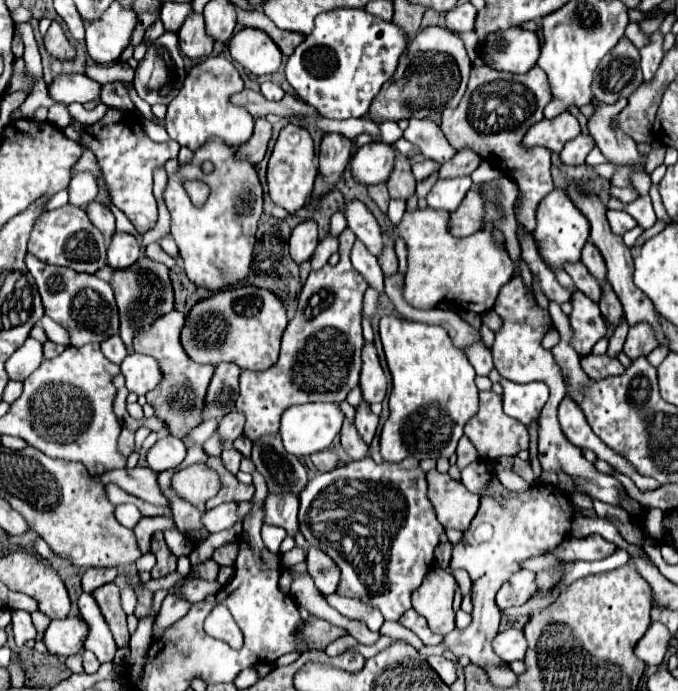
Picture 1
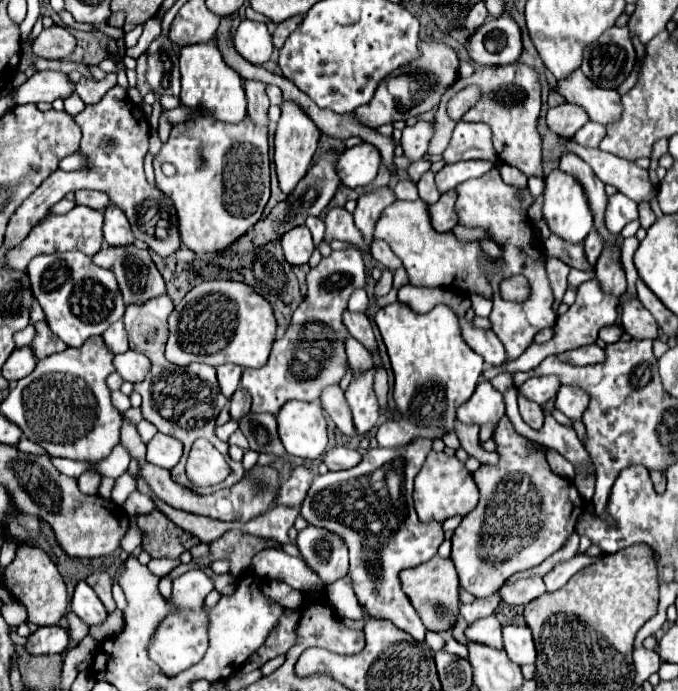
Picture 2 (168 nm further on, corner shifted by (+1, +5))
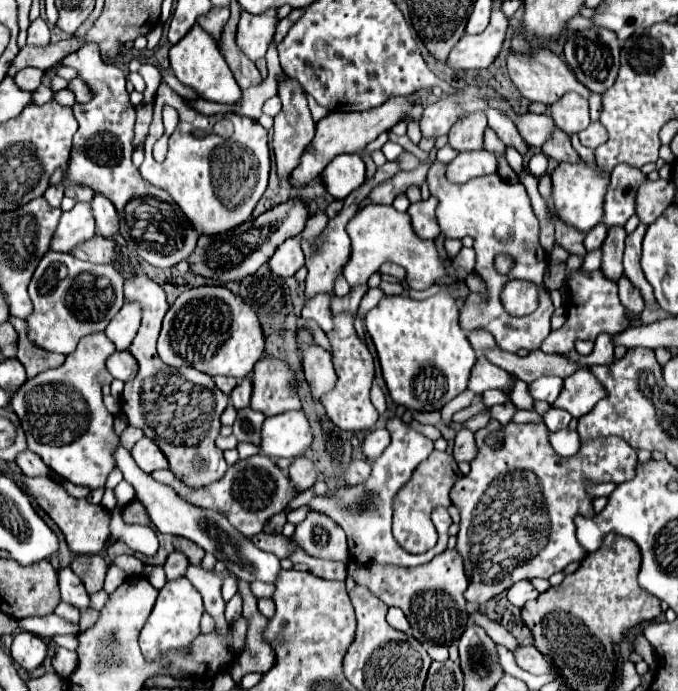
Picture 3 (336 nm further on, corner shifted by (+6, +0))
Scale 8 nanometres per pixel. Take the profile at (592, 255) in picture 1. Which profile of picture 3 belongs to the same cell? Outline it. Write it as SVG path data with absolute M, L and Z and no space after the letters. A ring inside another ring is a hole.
M599 223L597 227L593 227L593 229L587 233L587 237L585 237L585 249L587 249L587 251L599 249L599 247L603 245L605 237L607 237L607 227L605 227L603 223Z

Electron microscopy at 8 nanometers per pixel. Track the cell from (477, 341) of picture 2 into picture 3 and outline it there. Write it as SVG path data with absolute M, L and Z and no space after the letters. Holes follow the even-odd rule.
M495 347L493 351L485 351L485 357L493 365L505 369L507 373L513 373L517 379L527 381L527 383L533 383L535 379L539 379L543 375L557 375L557 377L565 379L579 369L565 357L547 355L543 351L533 351L527 357L519 357L515 353L505 353L503 349Z

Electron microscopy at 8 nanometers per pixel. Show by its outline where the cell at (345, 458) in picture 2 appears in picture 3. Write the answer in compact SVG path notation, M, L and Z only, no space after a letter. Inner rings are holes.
M351 461L349 469L345 473L345 481L347 481L347 485L359 485L369 475L371 475L371 463L369 461Z

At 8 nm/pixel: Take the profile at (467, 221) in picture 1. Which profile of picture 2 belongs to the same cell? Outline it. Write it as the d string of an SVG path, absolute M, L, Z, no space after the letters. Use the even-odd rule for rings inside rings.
M456 190L454 192L446 192L446 196L440 196L440 200L430 206L430 218L432 218L434 230L450 232L458 224L458 214L454 210L456 196L458 196Z

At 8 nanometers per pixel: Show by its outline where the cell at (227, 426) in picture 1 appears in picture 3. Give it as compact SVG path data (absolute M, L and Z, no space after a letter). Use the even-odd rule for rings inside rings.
M247 375L243 381L239 381L239 385L229 393L231 403L237 409L249 407L249 399L251 399L251 391L253 391L253 383L251 383L251 375Z

